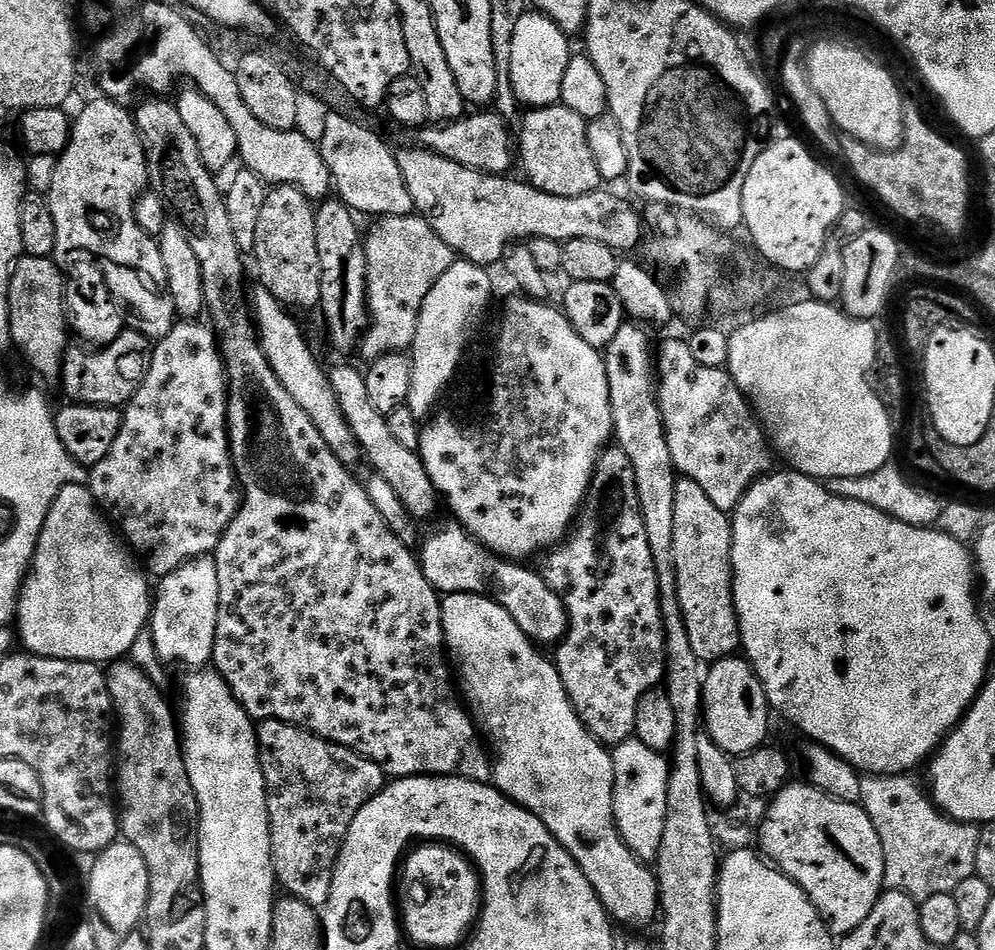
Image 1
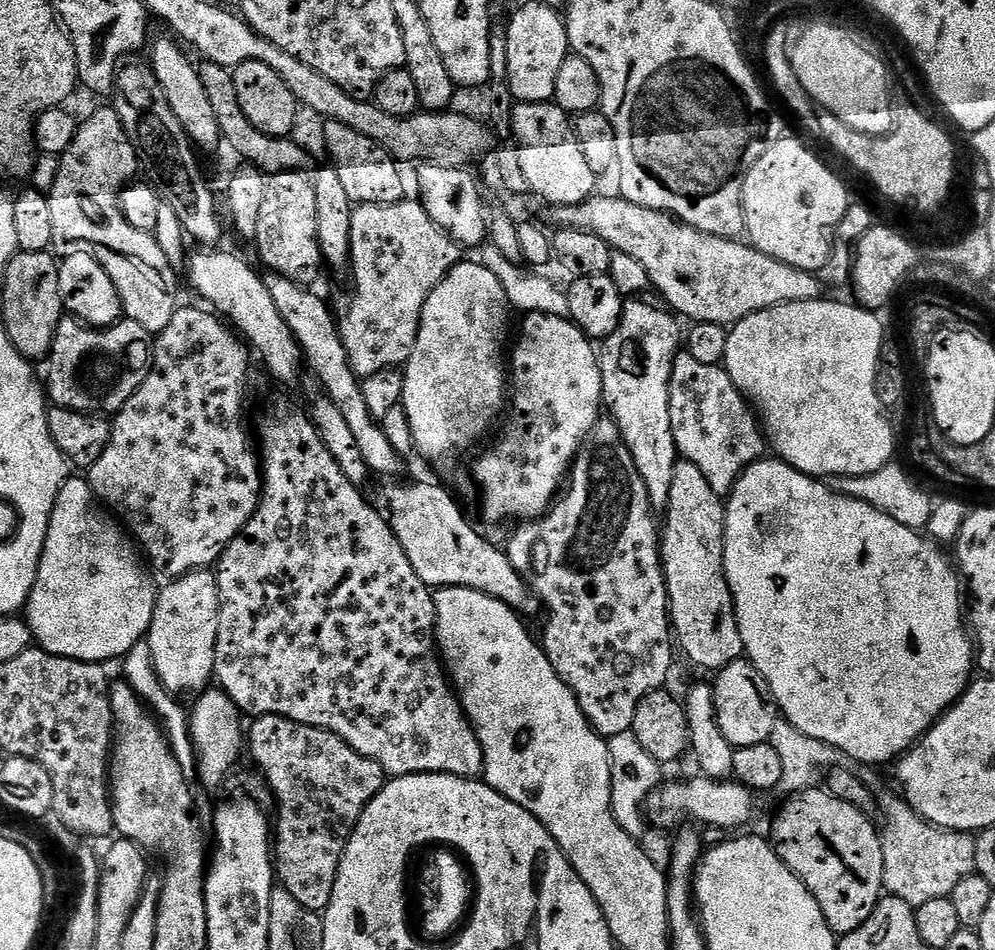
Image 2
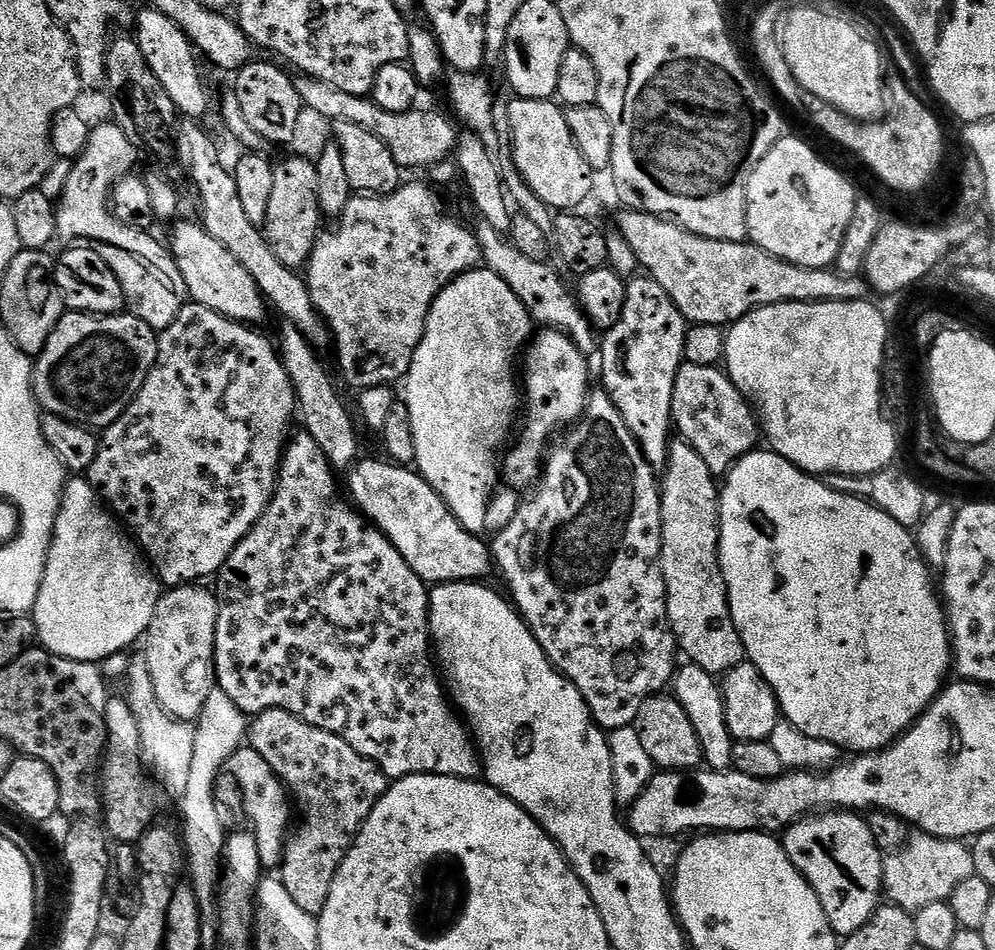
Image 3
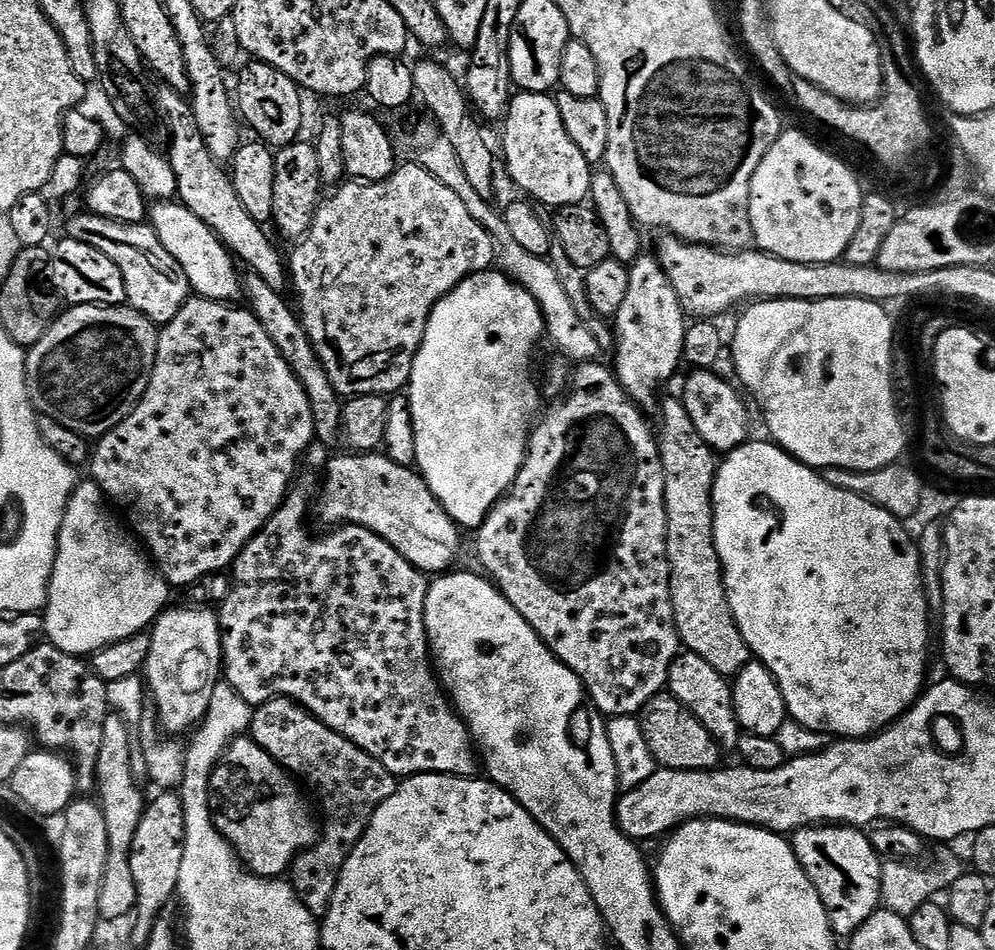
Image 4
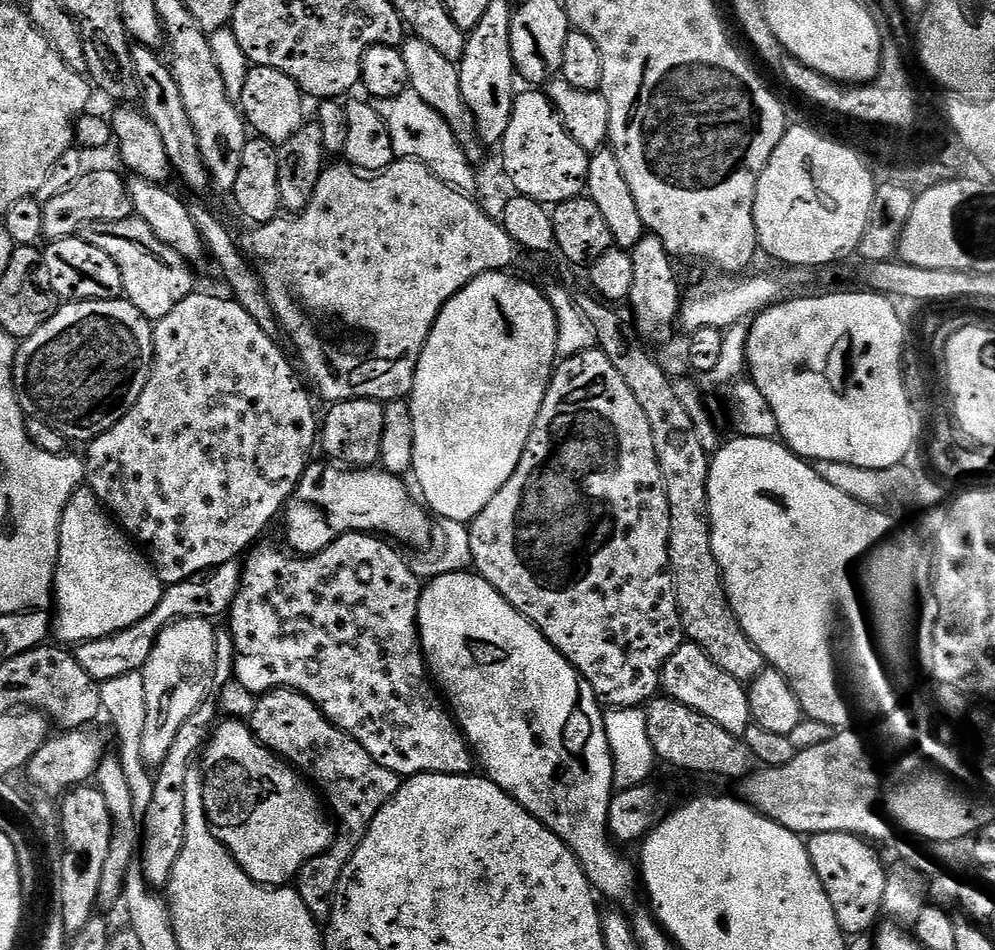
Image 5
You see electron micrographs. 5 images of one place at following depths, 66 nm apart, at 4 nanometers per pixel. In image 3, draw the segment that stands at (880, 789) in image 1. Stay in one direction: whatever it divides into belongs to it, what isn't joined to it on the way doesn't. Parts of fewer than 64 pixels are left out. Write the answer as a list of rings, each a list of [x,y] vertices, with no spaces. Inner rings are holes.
[[[917,831],[895,852],[884,856],[883,891],[897,908],[915,914],[922,906],[930,906],[930,902],[951,901],[959,884],[975,875],[971,847],[963,839],[948,840],[945,836]]]

